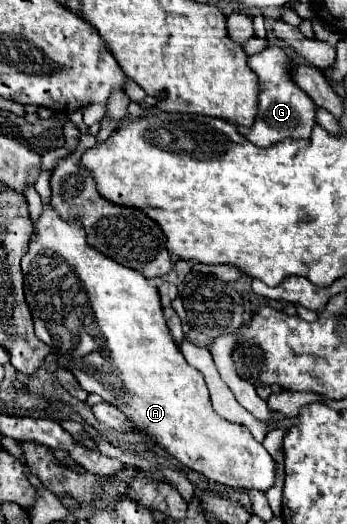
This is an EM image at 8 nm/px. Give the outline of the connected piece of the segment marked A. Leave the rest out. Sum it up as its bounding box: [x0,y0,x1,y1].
[22,205,274,491]

